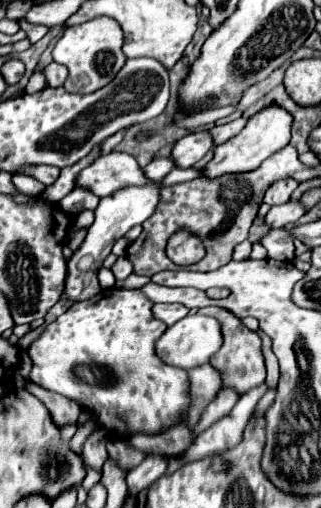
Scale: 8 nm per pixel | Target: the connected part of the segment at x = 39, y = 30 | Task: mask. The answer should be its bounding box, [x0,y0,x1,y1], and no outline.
[19,18,49,44]

